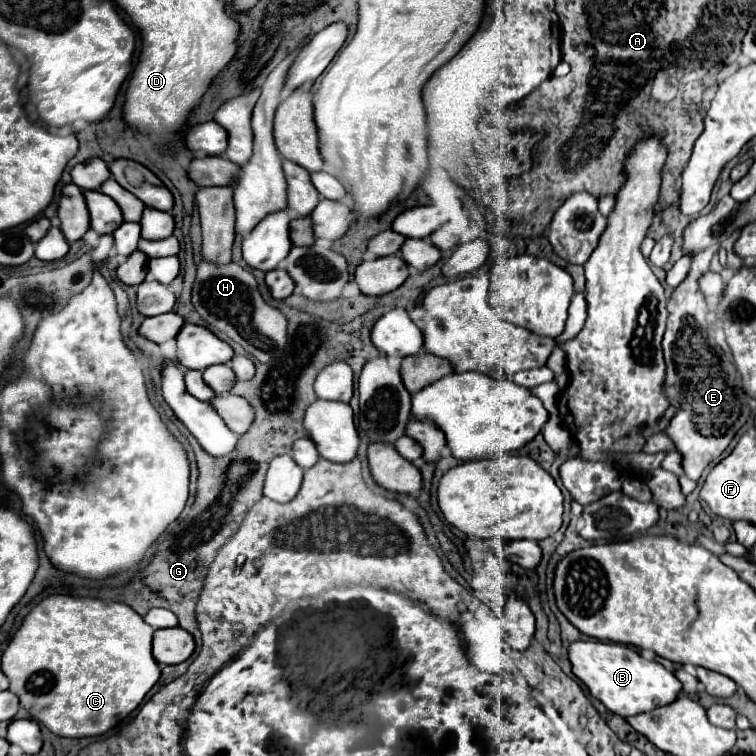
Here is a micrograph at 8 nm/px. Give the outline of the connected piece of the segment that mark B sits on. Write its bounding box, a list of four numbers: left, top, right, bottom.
[568,641,682,717]

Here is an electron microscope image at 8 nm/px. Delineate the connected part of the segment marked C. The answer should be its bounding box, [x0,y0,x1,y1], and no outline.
[2,595,160,737]

